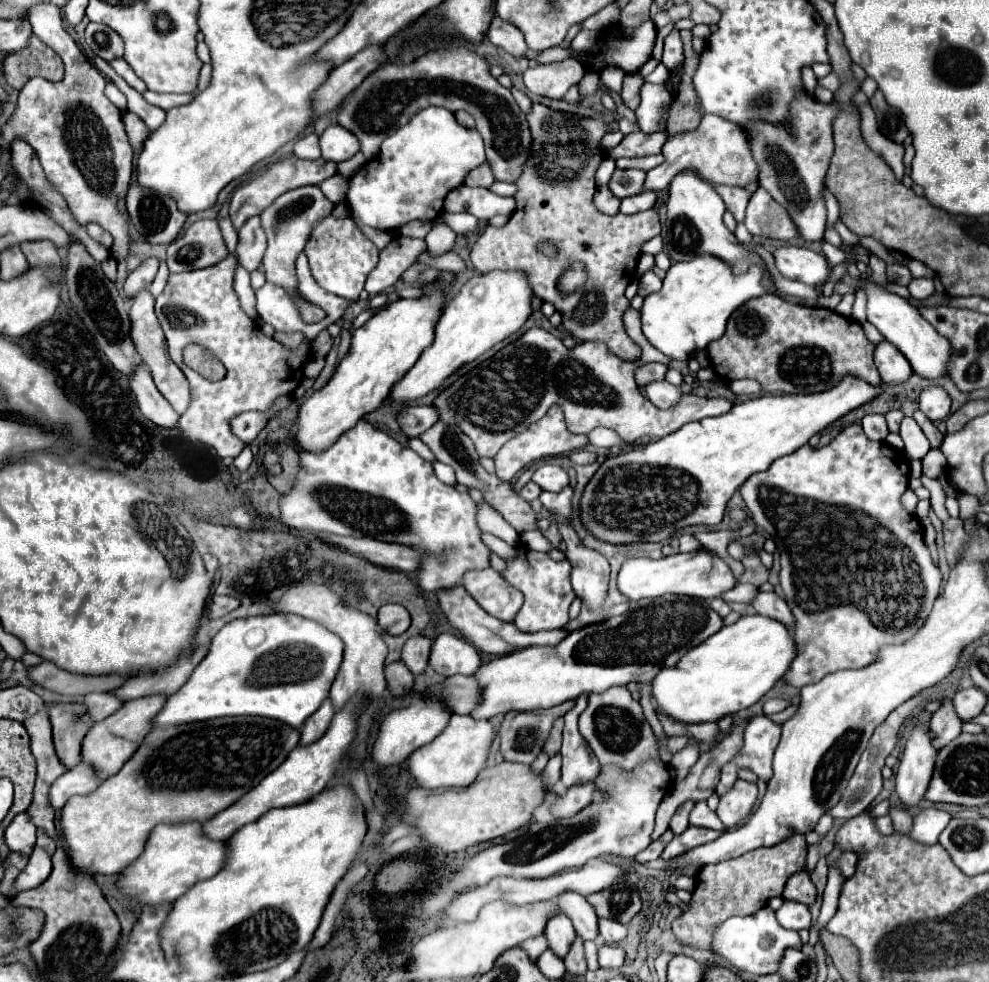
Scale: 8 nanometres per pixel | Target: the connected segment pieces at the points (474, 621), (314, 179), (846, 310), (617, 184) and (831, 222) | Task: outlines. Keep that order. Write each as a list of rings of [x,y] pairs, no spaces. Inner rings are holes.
[[[451,588],[445,592],[437,592],[439,598],[439,606],[441,612],[447,616],[447,622],[465,638],[469,640],[475,648],[479,648],[485,654],[511,654],[515,650],[521,648],[529,648],[529,646],[557,646],[567,634],[569,630],[561,628],[561,630],[551,630],[551,632],[537,632],[537,634],[525,634],[525,632],[517,632],[513,624],[497,620],[495,616],[491,616],[489,612],[485,612],[469,594],[465,588]]]
[[[289,156],[285,160],[275,162],[263,176],[255,178],[253,182],[249,182],[249,184],[241,186],[239,190],[235,190],[235,194],[231,198],[231,204],[229,204],[229,216],[231,216],[231,222],[233,222],[235,230],[239,230],[241,224],[247,218],[257,216],[265,208],[269,208],[283,192],[293,190],[293,188],[299,188],[299,186],[307,186],[307,184],[321,184],[323,180],[327,180],[327,178],[331,178],[335,174],[337,174],[337,164],[335,162],[329,162],[329,160],[323,160],[323,158],[317,158],[317,160],[301,160],[297,156]]]
[[[845,294],[843,296],[843,300],[837,304],[837,308],[835,308],[835,312],[839,312],[841,316],[851,316],[851,312],[853,312],[853,302],[855,302],[855,296],[853,294]]]
[[[615,170],[611,180],[609,180],[609,190],[617,198],[627,198],[639,194],[643,180],[645,180],[645,170]]]
[[[825,192],[825,200],[827,200],[827,228],[835,228],[835,222],[839,220],[839,202],[829,192]]]

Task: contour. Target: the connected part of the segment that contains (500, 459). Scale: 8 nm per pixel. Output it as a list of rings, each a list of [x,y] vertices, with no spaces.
[[[551,406],[547,410],[547,414],[537,422],[537,424],[531,424],[523,434],[519,434],[517,438],[511,438],[501,450],[499,454],[495,456],[495,468],[497,468],[497,476],[501,480],[513,480],[515,474],[527,466],[529,462],[533,460],[539,460],[539,458],[547,458],[547,456],[559,456],[559,454],[565,454],[565,452],[573,452],[573,450],[579,450],[579,448],[585,448],[589,444],[589,438],[587,436],[575,436],[575,434],[569,434],[569,430],[565,428],[565,420],[563,420],[563,410],[559,406]]]

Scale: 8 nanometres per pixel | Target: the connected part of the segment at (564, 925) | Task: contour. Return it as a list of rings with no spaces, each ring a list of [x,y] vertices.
[[[557,912],[555,916],[549,918],[545,936],[549,938],[549,948],[553,948],[555,954],[565,958],[573,938],[575,938],[575,930],[573,930],[573,924],[569,922],[569,918],[563,912]]]

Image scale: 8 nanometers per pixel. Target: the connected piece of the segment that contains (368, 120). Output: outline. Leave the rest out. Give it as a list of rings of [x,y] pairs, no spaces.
[[[449,46],[427,52],[407,66],[381,66],[363,80],[353,98],[349,98],[341,108],[339,124],[357,136],[361,152],[367,160],[373,160],[379,154],[381,142],[427,106],[441,106],[451,112],[457,112],[459,108],[467,110],[475,118],[477,130],[485,140],[487,158],[495,178],[501,182],[517,182],[525,162],[529,160],[533,142],[527,118],[517,106],[511,90],[503,88],[489,74],[489,62],[465,46]]]

